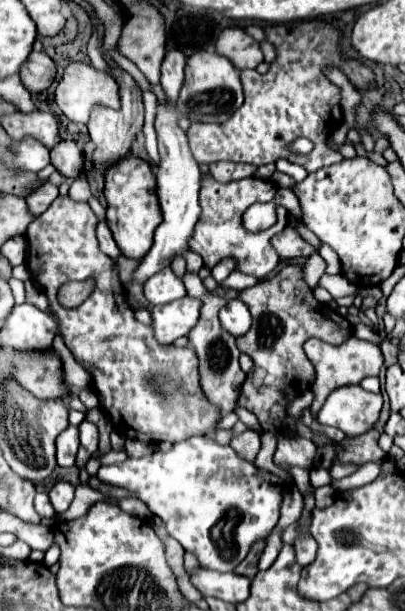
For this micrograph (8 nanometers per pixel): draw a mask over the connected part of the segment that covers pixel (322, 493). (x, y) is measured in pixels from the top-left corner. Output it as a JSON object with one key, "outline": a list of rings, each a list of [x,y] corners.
{"outline":[[[330,485],[315,489],[315,506],[319,509],[329,507],[334,503],[336,494]]]}

